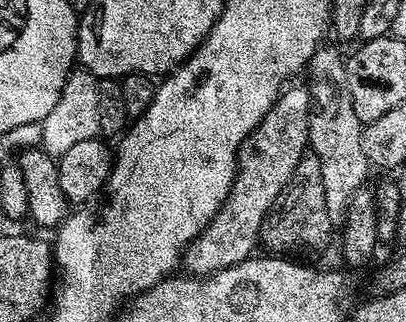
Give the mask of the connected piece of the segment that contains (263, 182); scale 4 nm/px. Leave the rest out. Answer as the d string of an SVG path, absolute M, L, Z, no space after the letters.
M308 85L292 86L282 89L267 116L241 145L233 191L217 215L209 221L205 231L184 252L183 266L189 269L186 271L190 275L204 276L231 268L250 257L256 251L253 249L258 249L263 220L285 187L293 181L299 160L310 149L309 117L313 111L313 96Z

